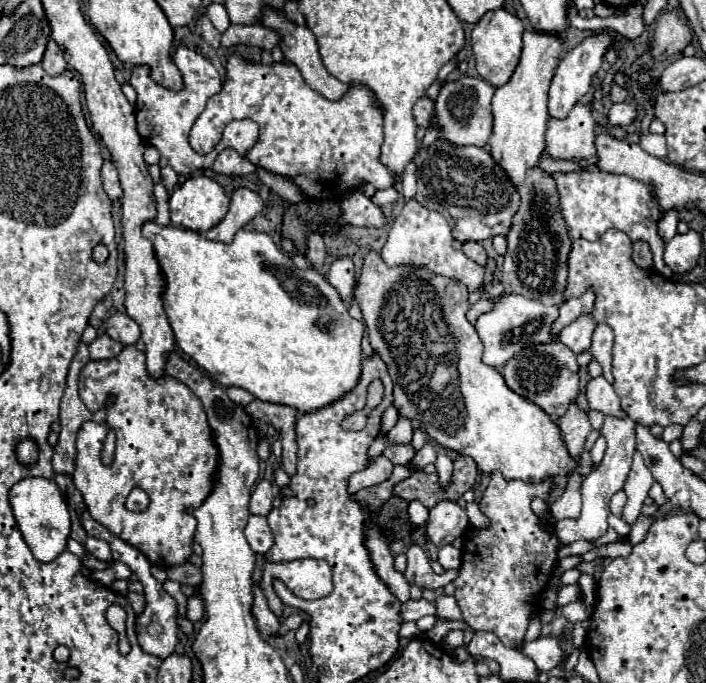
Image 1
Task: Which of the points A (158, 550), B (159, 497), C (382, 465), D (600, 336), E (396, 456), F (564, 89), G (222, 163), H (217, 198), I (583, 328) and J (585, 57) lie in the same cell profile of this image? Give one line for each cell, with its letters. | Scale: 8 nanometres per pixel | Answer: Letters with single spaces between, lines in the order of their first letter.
A B
C
D
E
F J
G
H
I

